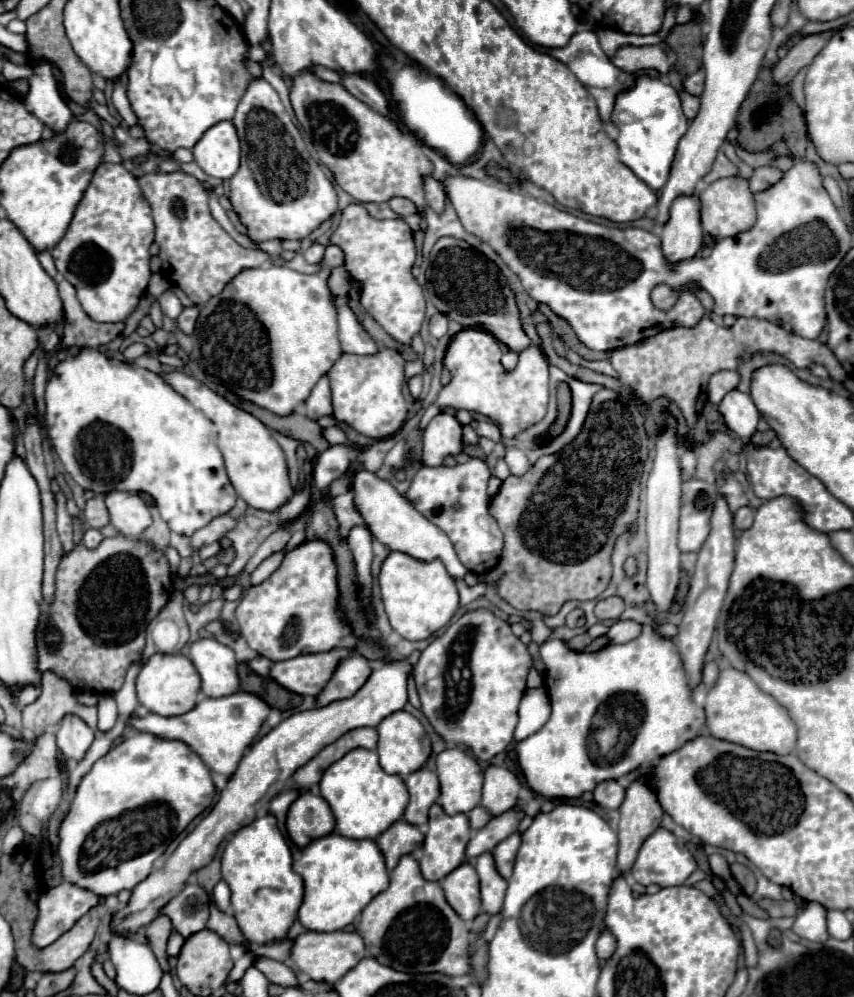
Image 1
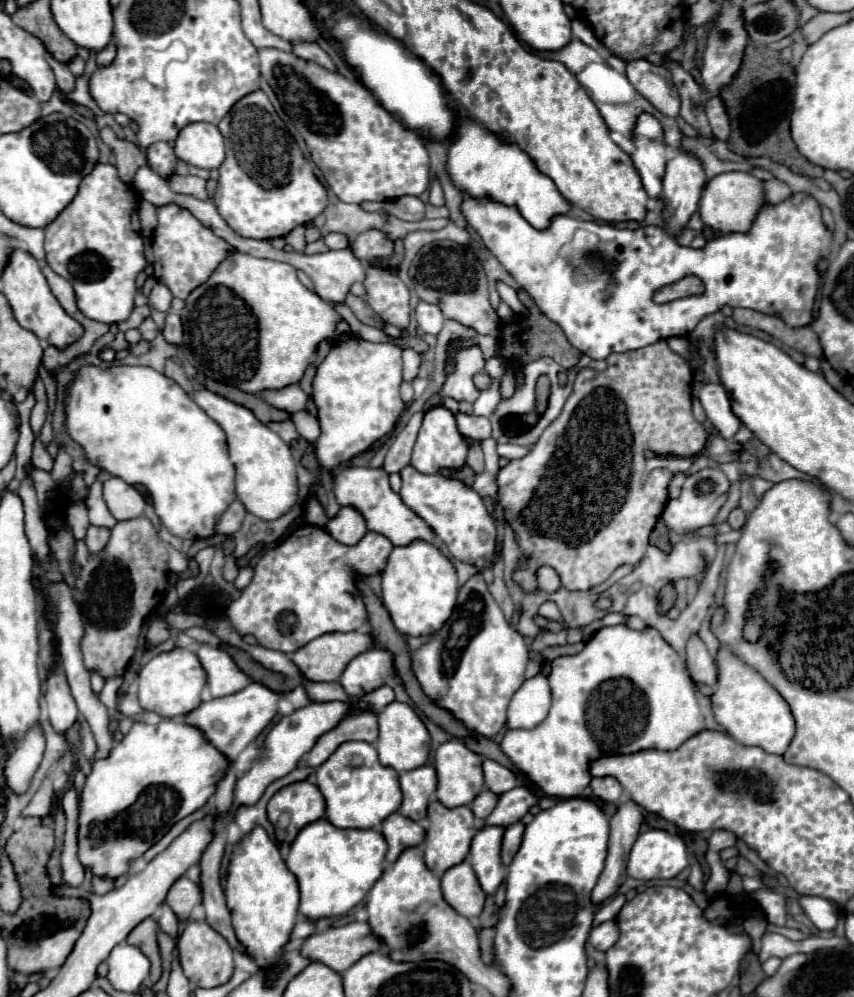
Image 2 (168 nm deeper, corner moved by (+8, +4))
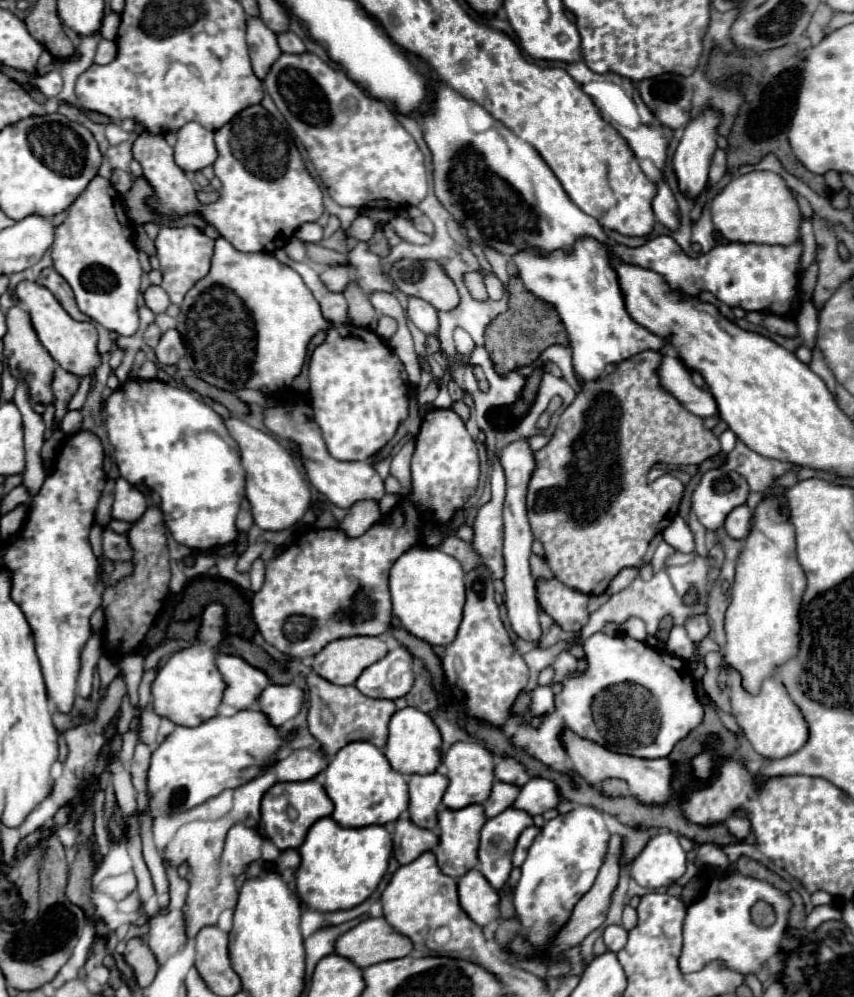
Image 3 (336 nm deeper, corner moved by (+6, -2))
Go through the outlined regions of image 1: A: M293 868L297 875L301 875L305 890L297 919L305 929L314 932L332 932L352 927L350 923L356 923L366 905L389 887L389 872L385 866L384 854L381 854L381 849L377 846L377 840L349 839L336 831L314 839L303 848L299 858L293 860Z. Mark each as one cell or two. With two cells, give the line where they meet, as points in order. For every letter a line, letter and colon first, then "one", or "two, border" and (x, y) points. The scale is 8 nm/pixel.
A: one

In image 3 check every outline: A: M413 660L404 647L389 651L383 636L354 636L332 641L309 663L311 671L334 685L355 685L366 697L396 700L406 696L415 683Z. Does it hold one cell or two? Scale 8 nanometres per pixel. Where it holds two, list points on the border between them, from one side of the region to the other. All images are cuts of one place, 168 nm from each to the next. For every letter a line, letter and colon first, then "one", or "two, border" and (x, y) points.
A: two, border (389, 652), (376, 662), (370, 664), (357, 677), (355, 684)

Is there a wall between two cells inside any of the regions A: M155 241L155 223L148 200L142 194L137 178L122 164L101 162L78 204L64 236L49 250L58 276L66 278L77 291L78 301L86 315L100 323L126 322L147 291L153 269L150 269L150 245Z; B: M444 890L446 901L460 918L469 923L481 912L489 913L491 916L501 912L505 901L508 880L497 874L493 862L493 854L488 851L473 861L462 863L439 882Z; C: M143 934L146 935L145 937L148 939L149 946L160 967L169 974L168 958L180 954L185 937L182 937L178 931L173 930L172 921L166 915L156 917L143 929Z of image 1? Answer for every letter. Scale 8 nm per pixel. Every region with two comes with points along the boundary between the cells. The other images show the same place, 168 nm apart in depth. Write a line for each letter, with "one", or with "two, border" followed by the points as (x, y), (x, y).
A: one
B: two, border (473, 862), (478, 878), (481, 911)
C: two, border (173, 930), (168, 935), (166, 941), (166, 952), (169, 955)

